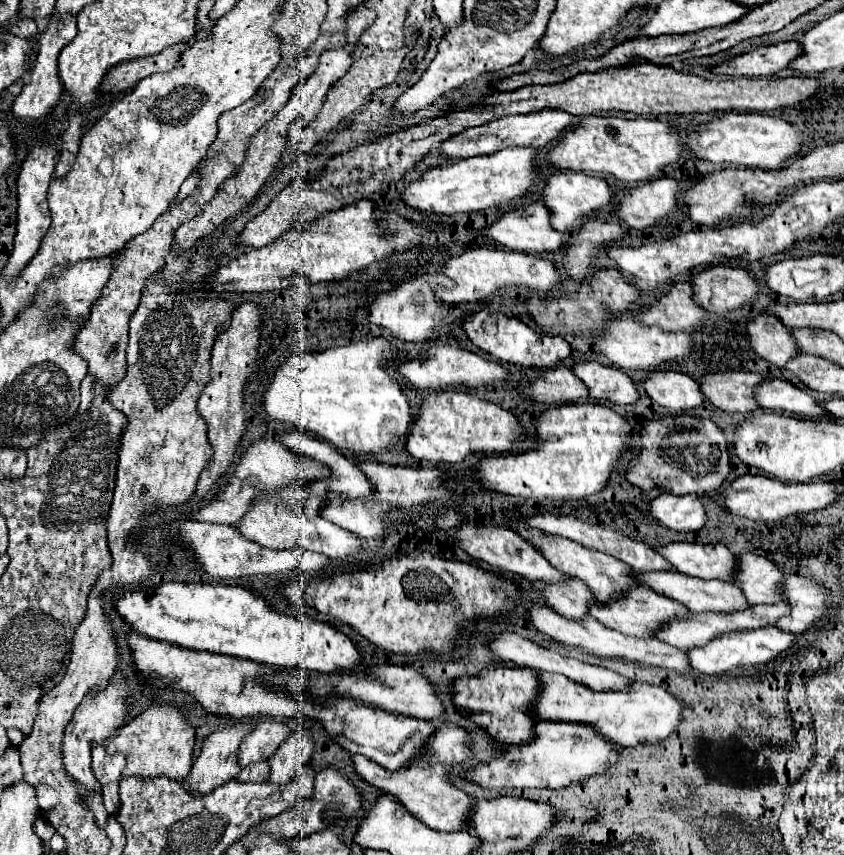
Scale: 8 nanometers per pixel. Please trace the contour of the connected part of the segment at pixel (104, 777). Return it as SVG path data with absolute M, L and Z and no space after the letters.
M93 744L91 746L91 756L93 756L95 778L101 784L109 784L109 782L121 780L121 772L125 768L125 756L123 754L109 756L101 744Z

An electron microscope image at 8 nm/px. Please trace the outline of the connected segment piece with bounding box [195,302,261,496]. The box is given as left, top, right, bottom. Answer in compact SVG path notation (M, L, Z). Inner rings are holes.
M243 302L231 318L231 324L227 330L223 330L217 336L217 342L211 352L211 380L203 388L199 396L199 414L207 422L209 430L209 444L213 448L213 458L203 468L201 478L197 482L197 496L203 496L211 486L219 480L219 476L229 468L235 448L245 432L245 410L243 410L243 386L247 376L255 370L255 358L257 358L257 346L259 346L259 314L261 308Z

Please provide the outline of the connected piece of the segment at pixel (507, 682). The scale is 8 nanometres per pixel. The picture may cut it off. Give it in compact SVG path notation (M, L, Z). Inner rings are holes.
M489 666L477 676L463 676L453 682L455 708L483 728L499 744L519 744L533 738L531 706L537 696L537 672L531 668Z

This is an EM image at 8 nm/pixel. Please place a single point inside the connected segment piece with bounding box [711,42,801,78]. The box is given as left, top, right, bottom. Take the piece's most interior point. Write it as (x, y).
(768, 60)

